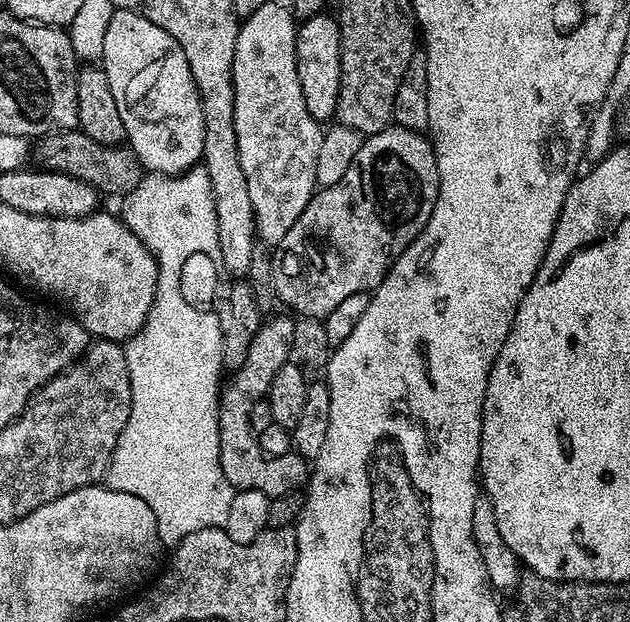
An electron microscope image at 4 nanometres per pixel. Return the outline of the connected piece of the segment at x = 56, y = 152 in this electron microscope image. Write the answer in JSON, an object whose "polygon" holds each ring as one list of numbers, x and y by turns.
{"polygon":[[62,130,51,132,40,137,38,146,35,148,35,156,42,160,44,167,50,172,62,172,68,176,79,178,87,182,98,193,110,192,117,198,123,198,135,186,139,186,143,175,141,163,138,162,136,154,128,146,110,146,100,144,80,130]]}

